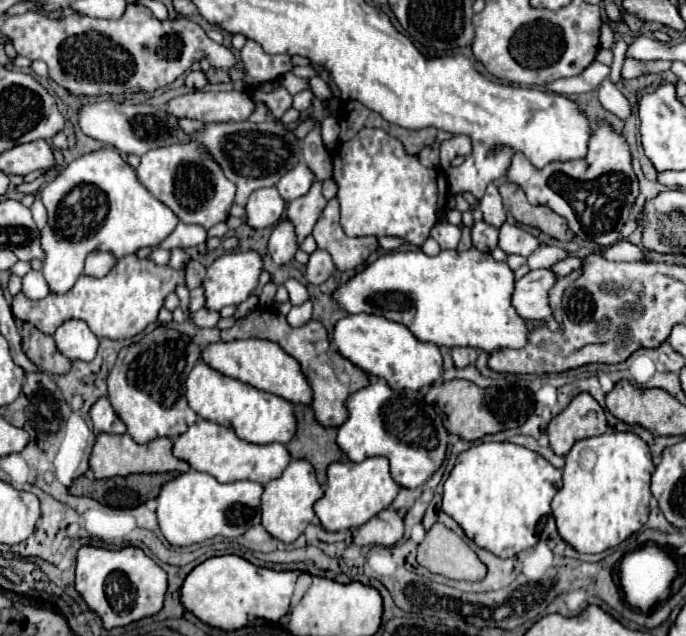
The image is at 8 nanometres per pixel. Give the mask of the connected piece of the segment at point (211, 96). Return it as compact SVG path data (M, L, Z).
M194 91L180 97L172 97L166 103L166 113L172 117L200 119L206 123L246 121L256 111L256 103L244 91L204 93Z

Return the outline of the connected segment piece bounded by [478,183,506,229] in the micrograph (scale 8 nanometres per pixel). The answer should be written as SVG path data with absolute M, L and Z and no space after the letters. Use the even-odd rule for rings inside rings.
M494 183L488 185L488 189L486 189L484 197L480 199L478 207L480 207L482 215L484 215L484 221L490 223L490 225L494 225L496 229L502 227L502 223L506 221L506 211L502 207L502 199L500 199L500 193L498 193L498 189L496 189Z

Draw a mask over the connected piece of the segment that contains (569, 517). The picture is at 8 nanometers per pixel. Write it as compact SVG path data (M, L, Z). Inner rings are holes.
M608 429L604 435L576 441L576 445L566 455L566 465L562 469L562 487L552 499L552 511L560 537L570 543L578 553L602 553L620 545L648 521L648 503L652 497L650 479L654 469L656 467L652 463L650 447L636 433L618 433Z

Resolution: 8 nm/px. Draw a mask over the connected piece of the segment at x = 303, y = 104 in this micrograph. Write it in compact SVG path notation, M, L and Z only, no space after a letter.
M304 89L304 91L300 91L298 95L294 95L294 109L298 109L300 113L304 113L304 111L308 111L310 109L310 105L312 105L312 91L308 91L308 89Z

